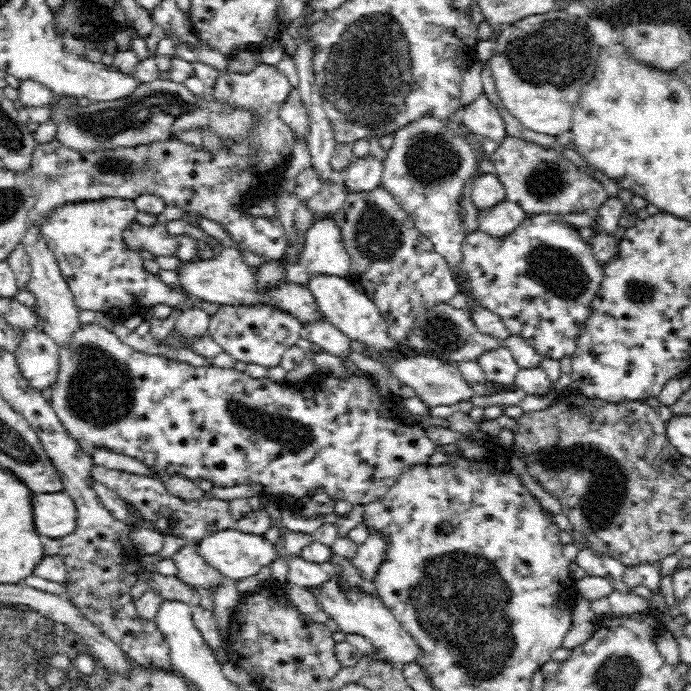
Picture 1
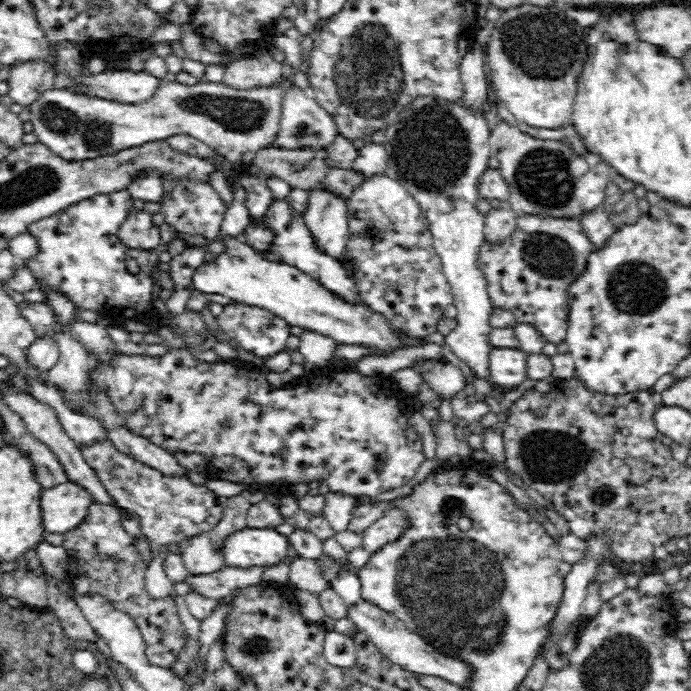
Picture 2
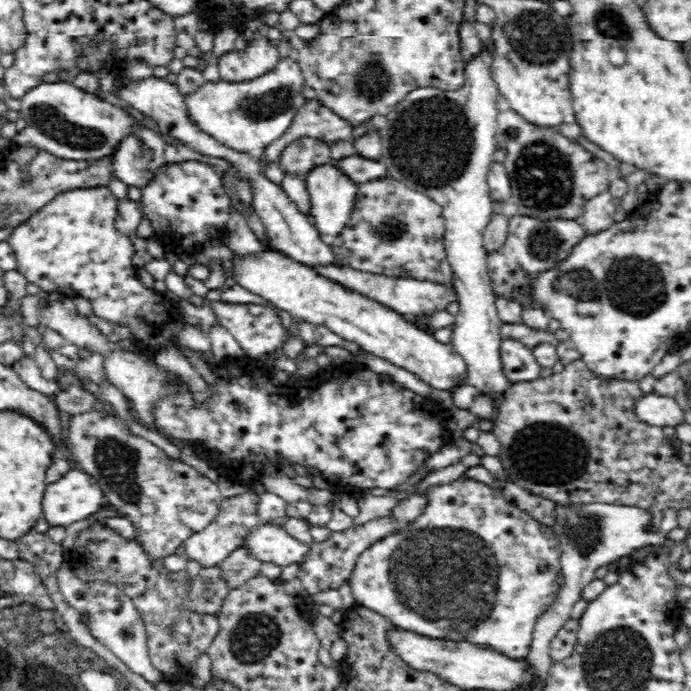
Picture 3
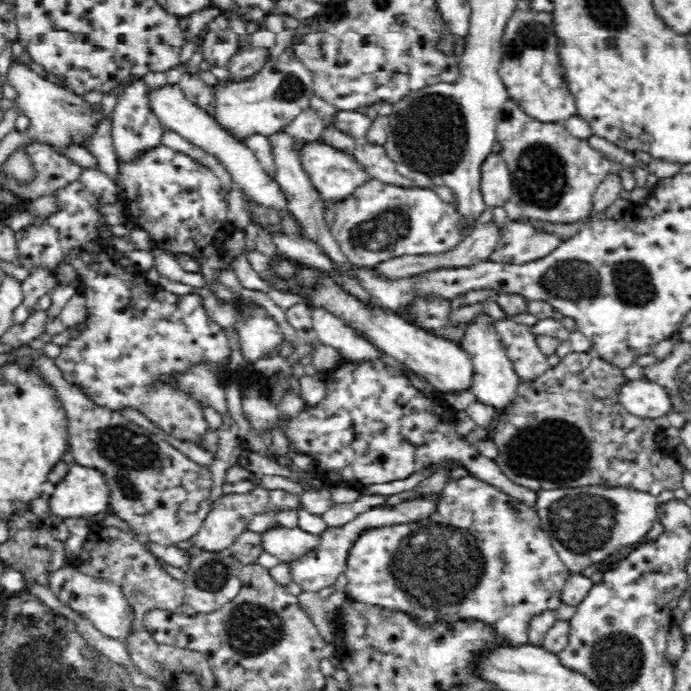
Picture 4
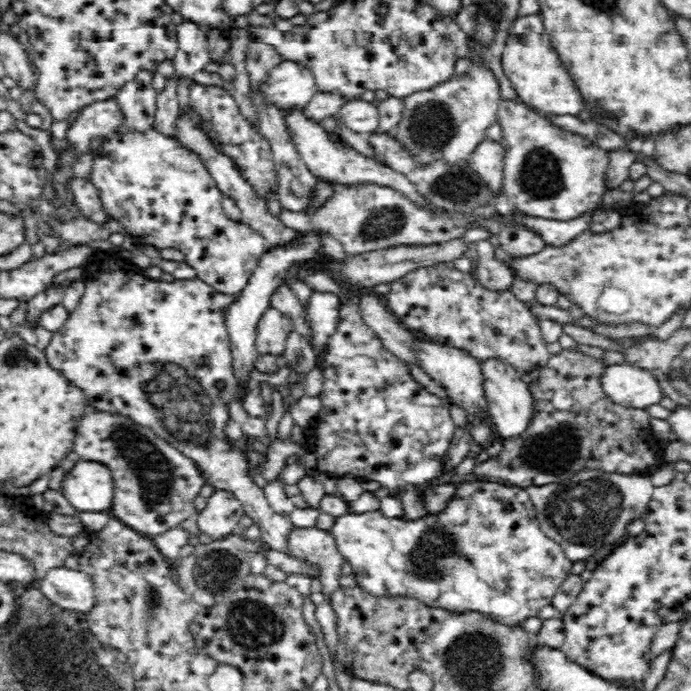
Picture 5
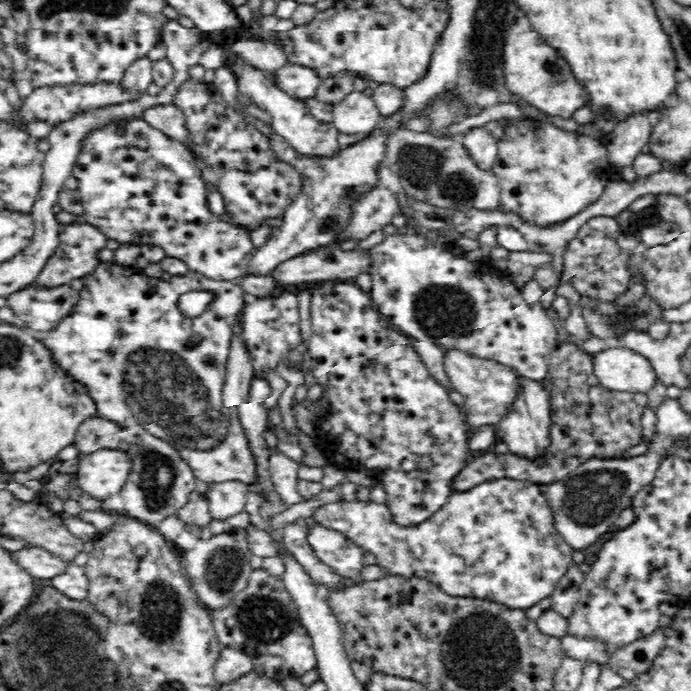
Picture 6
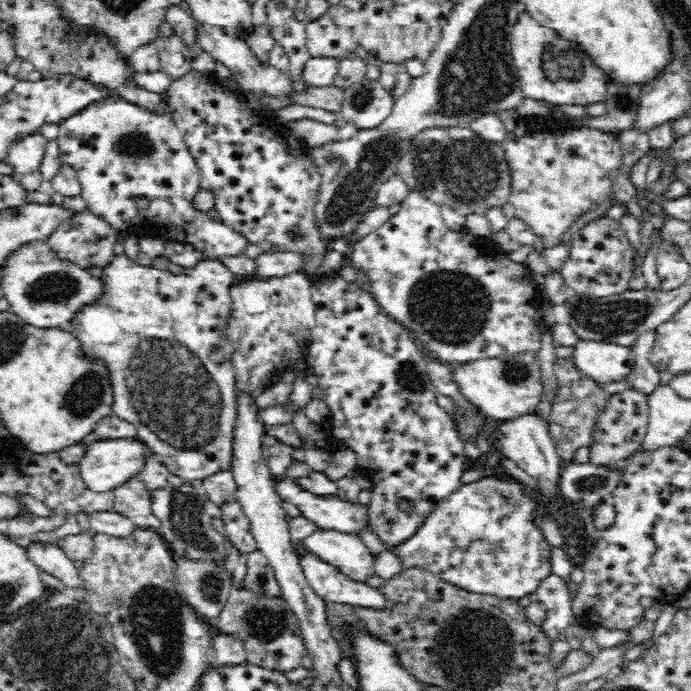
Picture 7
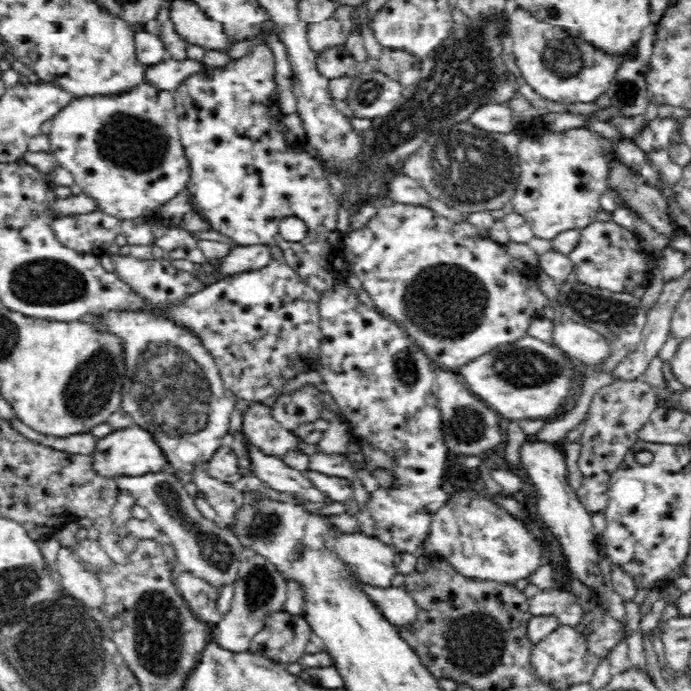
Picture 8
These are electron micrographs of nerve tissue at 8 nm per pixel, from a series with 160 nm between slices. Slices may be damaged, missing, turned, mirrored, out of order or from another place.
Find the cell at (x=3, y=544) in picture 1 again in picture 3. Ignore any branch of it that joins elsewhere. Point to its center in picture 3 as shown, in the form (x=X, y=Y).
(x=6, y=491)

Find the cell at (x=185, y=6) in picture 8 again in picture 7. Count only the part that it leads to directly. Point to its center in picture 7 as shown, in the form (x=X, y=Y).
(x=238, y=57)

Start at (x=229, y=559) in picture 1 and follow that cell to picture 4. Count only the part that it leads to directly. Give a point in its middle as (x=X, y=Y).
(x=288, y=544)

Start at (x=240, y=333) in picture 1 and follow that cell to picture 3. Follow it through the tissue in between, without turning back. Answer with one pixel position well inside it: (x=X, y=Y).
(x=257, y=327)

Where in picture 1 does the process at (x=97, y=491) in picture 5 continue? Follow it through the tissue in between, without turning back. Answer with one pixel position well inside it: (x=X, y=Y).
(x=56, y=517)

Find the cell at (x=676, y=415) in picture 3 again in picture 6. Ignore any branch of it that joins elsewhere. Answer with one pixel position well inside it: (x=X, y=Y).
(x=619, y=367)

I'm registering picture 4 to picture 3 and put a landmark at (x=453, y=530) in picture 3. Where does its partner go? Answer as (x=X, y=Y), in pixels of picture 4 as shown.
(x=453, y=530)

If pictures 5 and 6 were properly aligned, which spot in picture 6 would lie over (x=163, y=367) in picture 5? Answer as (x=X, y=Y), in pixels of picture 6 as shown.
(x=156, y=370)

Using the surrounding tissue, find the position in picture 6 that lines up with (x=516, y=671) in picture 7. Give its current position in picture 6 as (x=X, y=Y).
(x=523, y=668)

